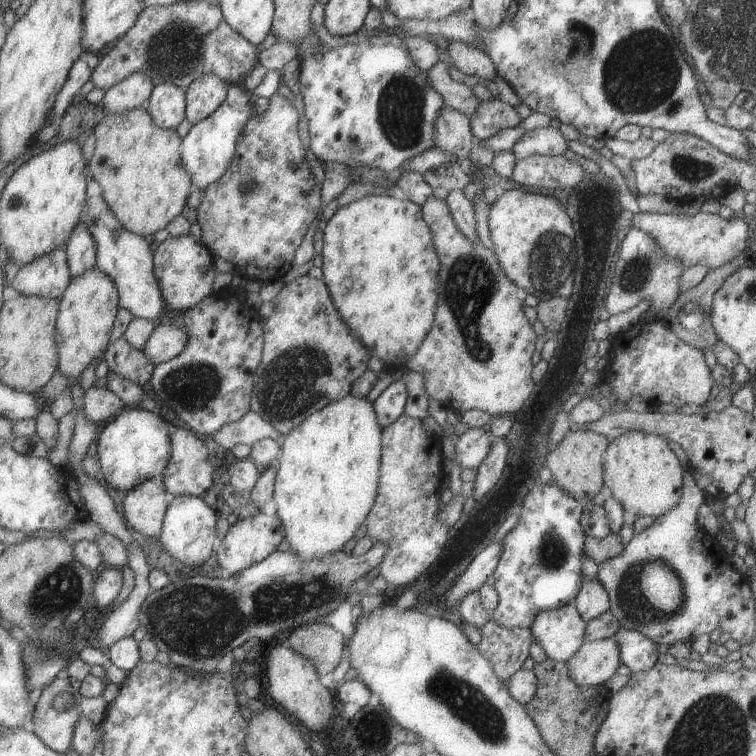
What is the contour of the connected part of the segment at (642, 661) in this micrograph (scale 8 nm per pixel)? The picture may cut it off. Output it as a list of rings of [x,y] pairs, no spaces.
[[[619,627],[613,638],[619,646],[620,662],[632,672],[649,670],[657,662],[660,648],[640,632]]]

